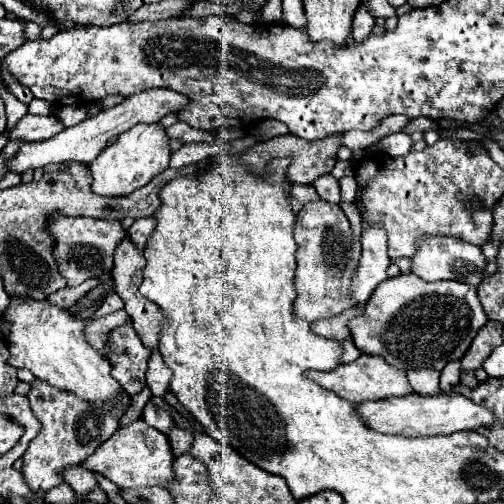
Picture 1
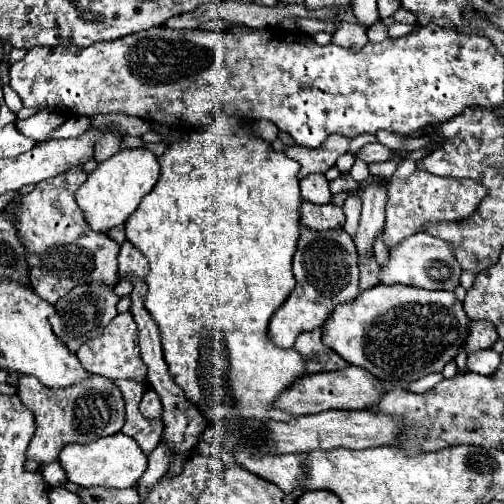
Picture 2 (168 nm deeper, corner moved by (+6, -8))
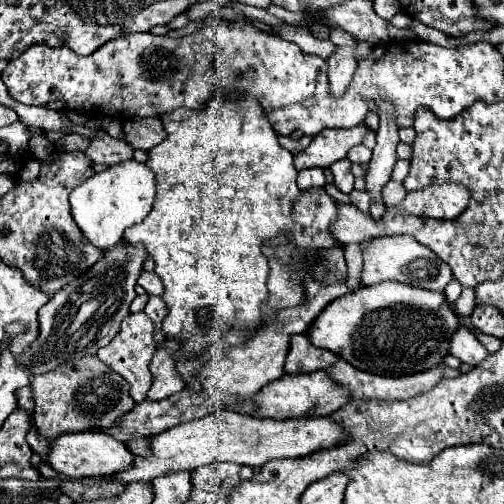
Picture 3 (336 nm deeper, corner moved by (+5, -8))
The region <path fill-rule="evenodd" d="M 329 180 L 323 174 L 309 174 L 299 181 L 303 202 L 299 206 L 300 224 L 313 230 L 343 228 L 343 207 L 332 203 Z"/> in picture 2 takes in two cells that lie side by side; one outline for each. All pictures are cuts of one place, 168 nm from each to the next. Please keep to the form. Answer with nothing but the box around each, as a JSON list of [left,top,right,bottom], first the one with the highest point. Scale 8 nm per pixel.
[[299,174,332,205],[299,200,345,231]]

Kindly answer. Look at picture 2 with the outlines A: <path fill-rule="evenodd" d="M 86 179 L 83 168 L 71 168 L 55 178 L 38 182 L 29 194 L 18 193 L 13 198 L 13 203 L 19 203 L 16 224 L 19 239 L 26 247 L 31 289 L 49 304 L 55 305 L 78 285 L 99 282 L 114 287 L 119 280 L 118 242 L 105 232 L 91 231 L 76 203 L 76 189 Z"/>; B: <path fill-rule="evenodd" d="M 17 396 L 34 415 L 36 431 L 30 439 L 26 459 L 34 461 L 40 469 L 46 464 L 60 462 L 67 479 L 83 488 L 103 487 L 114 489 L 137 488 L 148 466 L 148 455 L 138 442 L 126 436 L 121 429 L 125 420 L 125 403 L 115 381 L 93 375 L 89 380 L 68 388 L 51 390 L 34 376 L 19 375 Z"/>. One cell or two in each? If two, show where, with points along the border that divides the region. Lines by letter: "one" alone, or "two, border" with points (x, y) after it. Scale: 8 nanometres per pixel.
A: one
B: two, border (120, 431), (100, 437), (89, 443), (69, 443), (59, 452), (58, 460)

